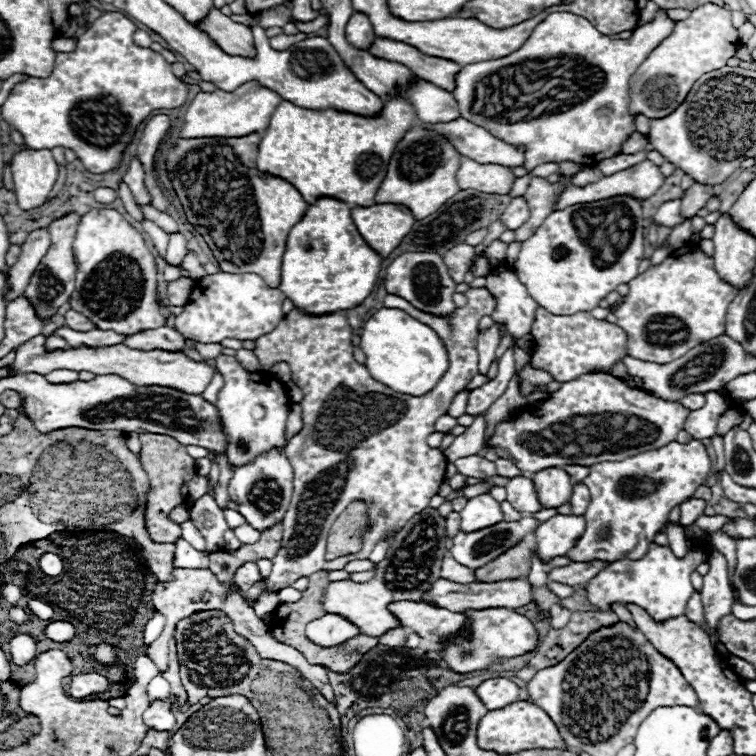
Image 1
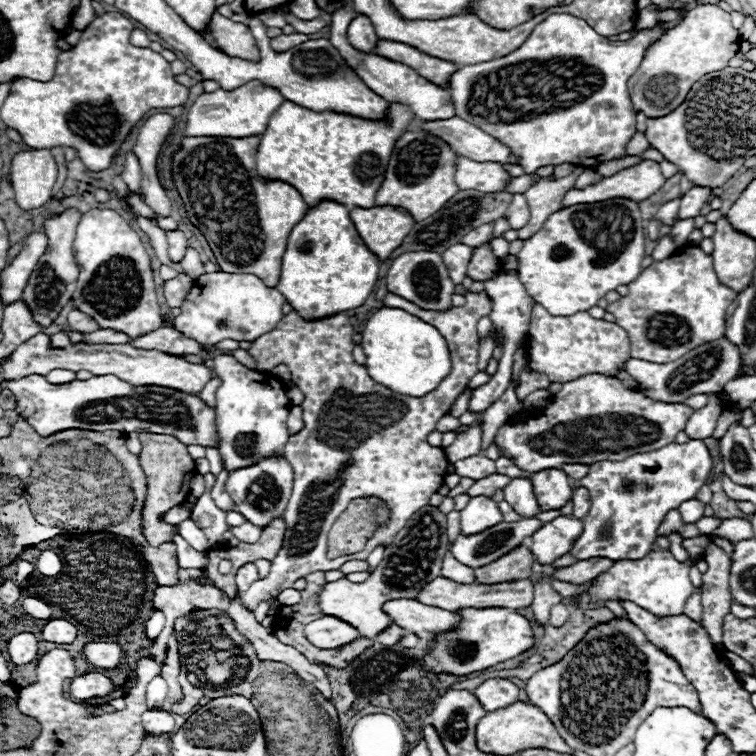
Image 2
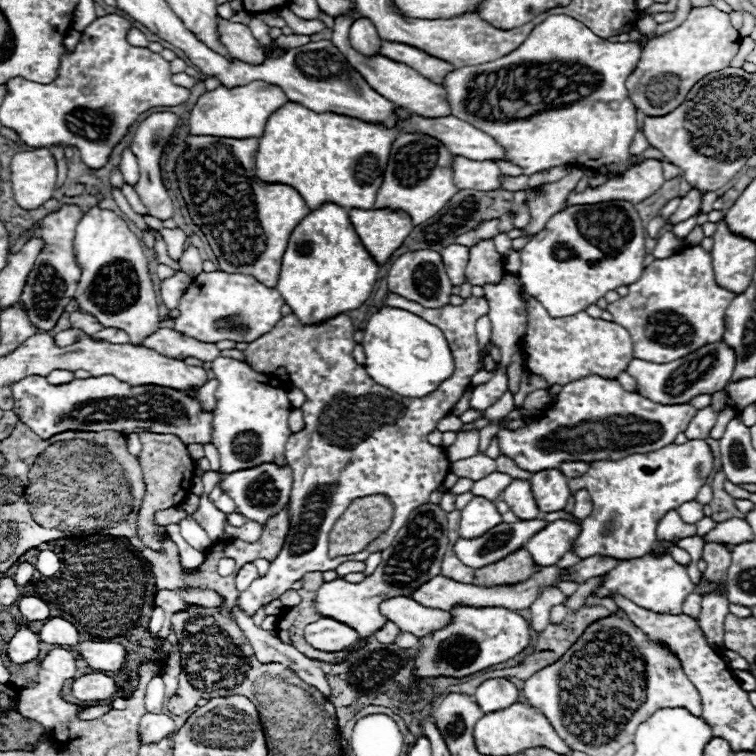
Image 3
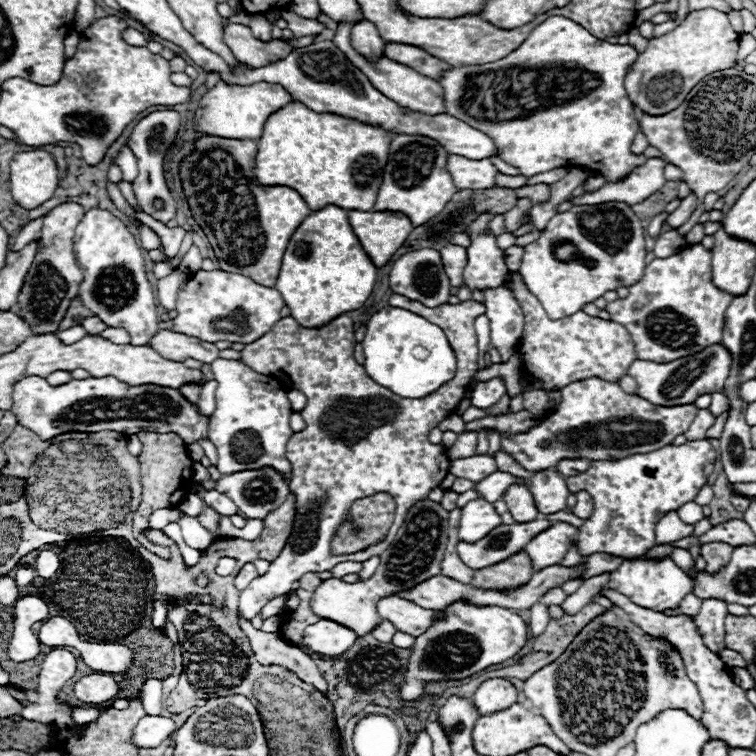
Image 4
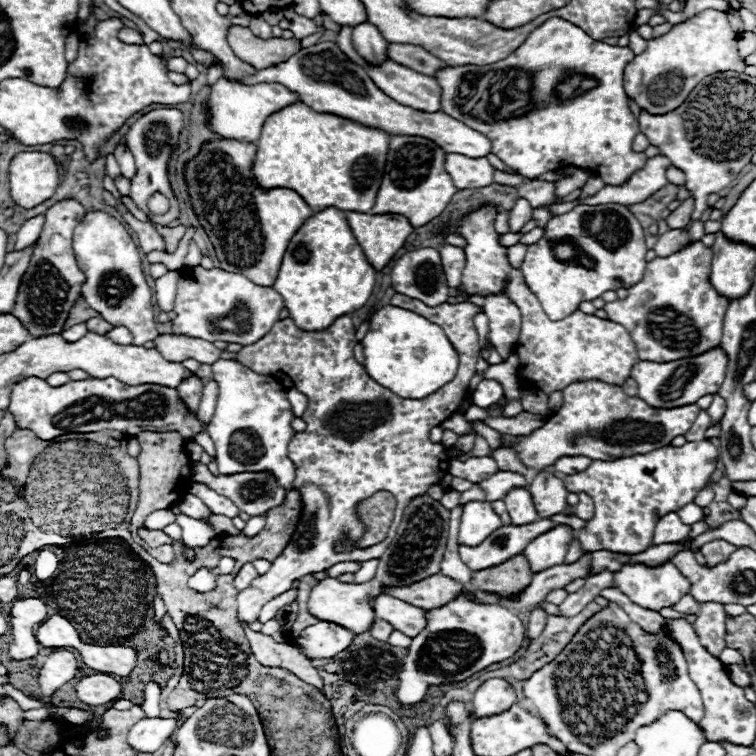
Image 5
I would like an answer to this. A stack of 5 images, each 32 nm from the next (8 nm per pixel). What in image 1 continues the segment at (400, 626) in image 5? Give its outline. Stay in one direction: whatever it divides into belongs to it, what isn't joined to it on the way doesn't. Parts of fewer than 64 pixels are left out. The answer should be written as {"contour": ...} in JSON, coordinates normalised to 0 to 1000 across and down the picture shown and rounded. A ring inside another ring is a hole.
{"contour":[[[545,794],[519,796],[513,799],[513,807],[526,817],[529,828],[571,849],[582,849],[595,839],[606,839],[606,833],[611,833],[616,823],[614,812],[595,810],[587,804],[574,804],[561,796],[545,796]]]}

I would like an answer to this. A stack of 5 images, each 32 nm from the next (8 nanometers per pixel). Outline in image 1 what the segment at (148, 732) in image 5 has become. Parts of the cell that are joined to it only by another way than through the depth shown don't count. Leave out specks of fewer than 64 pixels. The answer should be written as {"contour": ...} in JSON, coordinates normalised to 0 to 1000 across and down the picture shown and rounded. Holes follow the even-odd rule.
{"contour":[[[204,929],[193,942],[190,942],[190,958],[196,963],[204,963],[209,968],[225,968],[233,958],[233,950],[230,950],[230,942],[225,939],[225,929],[217,931],[217,929]]]}

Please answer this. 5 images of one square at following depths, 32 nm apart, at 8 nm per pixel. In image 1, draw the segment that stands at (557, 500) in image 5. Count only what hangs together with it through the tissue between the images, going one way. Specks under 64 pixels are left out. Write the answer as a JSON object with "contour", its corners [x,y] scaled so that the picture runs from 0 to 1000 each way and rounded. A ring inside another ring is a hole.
{"contour":[[[722,619],[704,627],[717,672],[738,672],[757,656],[757,635],[743,619]]]}

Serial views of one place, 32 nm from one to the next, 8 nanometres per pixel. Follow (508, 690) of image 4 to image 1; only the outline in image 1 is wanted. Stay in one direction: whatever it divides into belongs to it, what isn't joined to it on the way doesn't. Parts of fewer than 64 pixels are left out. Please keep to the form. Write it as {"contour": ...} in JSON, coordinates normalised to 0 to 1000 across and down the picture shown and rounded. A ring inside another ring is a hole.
{"contour":[[[648,897],[648,899],[640,899],[630,910],[632,923],[640,929],[646,939],[659,939],[659,937],[672,934],[675,929],[683,929],[685,915],[688,910],[672,897]]]}

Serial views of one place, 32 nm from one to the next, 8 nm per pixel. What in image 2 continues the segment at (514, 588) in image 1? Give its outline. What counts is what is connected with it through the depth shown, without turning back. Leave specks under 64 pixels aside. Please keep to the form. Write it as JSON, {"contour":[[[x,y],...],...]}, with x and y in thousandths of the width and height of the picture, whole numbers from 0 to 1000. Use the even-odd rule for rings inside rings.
{"contour":[[[579,762],[553,783],[550,794],[563,802],[577,802],[577,804],[595,807],[595,810],[606,807],[606,802],[669,802],[675,807],[685,807],[685,804],[696,804],[704,799],[706,770],[704,767],[685,767],[685,770],[667,770],[667,772],[643,775],[643,772],[606,772],[593,765]]]}

